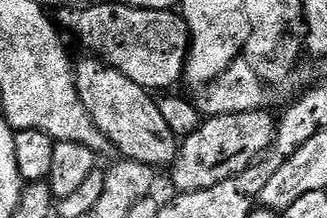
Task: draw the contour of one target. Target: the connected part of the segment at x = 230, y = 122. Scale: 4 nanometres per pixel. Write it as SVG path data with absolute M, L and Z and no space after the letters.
M262 110L205 118L200 128L179 144L176 159L170 165L175 190L210 189L210 185L218 185L218 181L226 181L226 177L242 173L242 169L255 163L276 136L277 120L268 114L267 110Z

